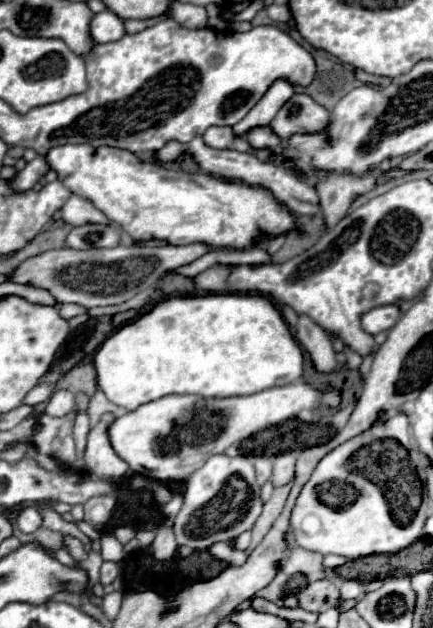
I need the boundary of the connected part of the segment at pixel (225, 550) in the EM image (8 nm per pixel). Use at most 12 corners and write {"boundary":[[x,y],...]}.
{"boundary":[[227,543],[213,545],[213,557],[229,563],[243,565],[247,555]]}

